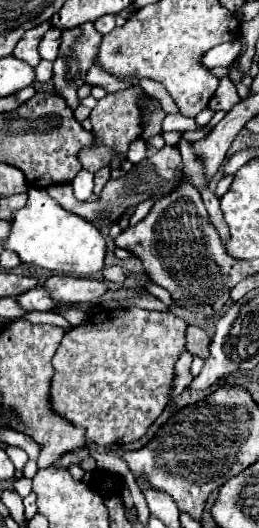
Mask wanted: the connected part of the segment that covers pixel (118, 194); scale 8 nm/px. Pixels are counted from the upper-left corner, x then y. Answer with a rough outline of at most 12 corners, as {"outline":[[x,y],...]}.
{"outline":[[176,147],[146,157],[110,179],[94,201],[72,185],[46,189],[66,211],[100,229],[144,199],[168,195],[182,165]]}

